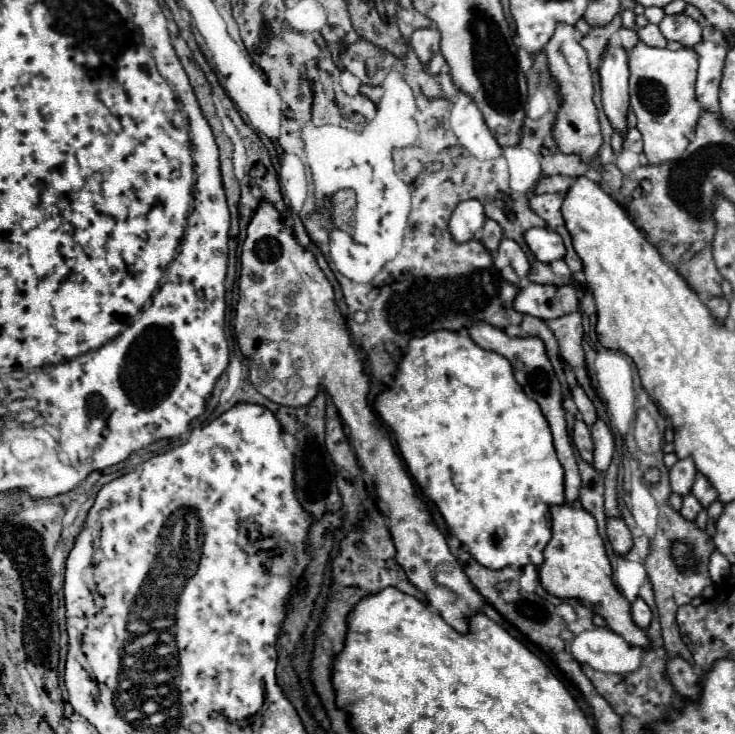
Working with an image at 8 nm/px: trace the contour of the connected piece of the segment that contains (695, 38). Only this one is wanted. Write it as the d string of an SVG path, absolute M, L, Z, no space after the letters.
M675 14L675 16L665 16L659 22L659 30L667 40L675 40L683 46L697 46L701 42L703 29L709 26L707 22L699 23L685 14Z

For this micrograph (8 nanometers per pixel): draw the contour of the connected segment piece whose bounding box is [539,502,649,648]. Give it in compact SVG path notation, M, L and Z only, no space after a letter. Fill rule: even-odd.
M565 502L551 506L551 522L553 522L553 538L545 548L545 560L539 566L539 582L551 596L557 598L575 598L583 606L591 606L595 614L609 620L609 628L619 634L625 642L633 646L647 648L649 638L647 632L637 628L631 618L631 604L617 590L611 580L611 564L605 554L603 540L597 532L595 518L579 504Z

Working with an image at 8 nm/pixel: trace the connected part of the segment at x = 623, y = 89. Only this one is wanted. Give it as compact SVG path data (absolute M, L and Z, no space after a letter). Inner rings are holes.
M607 50L599 68L601 90L603 90L603 110L615 130L625 134L627 130L627 112L629 112L629 70L627 70L627 52Z

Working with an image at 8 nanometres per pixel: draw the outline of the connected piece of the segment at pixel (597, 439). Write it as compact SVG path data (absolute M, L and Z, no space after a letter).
M597 420L591 426L591 438L593 438L593 468L597 472L603 472L609 468L611 458L613 458L613 436L609 432L609 428L605 426L603 420Z

